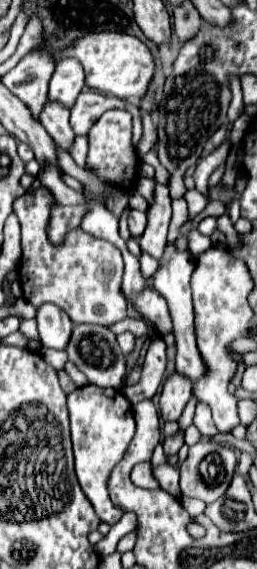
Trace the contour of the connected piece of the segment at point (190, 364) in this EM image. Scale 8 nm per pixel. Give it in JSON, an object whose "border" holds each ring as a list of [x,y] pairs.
{"border":[[[167,245],[165,255],[159,261],[159,269],[153,277],[155,277],[155,289],[167,299],[169,313],[173,319],[173,335],[175,335],[175,343],[177,343],[177,371],[187,375],[195,383],[201,375],[205,375],[205,363],[201,363],[201,355],[197,355],[197,345],[195,345],[191,285],[189,285],[191,271],[193,271],[193,257],[187,251],[179,253],[175,249],[175,245]]]}

